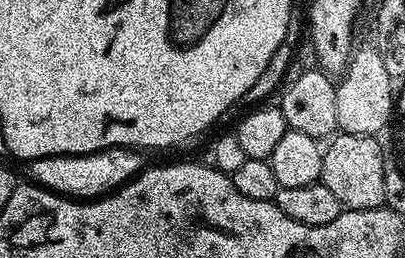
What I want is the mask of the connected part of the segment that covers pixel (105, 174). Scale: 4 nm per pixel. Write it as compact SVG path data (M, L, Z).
M111 147L97 153L56 154L53 157L35 158L28 163L28 179L34 185L63 197L93 200L126 185L142 171L145 163L138 154L138 151L128 147Z

